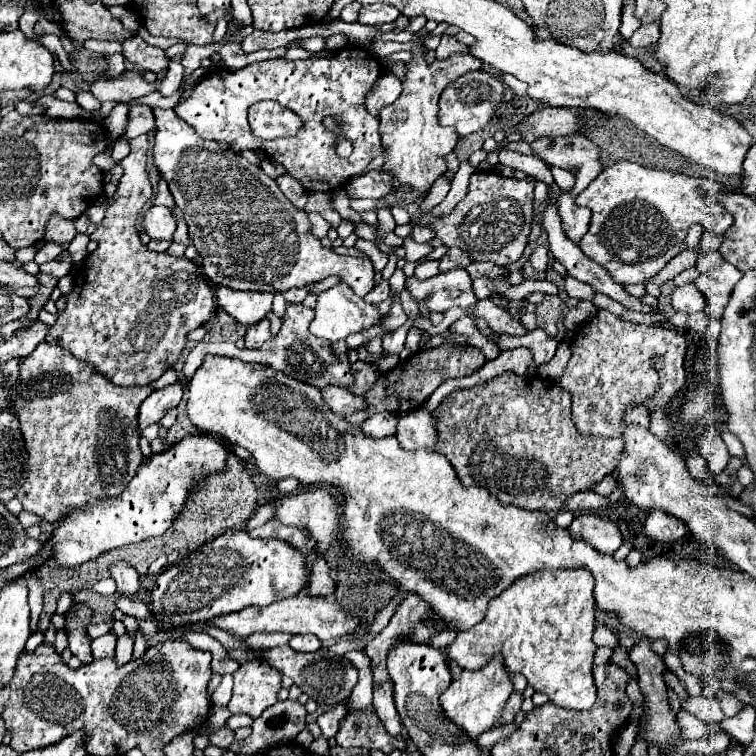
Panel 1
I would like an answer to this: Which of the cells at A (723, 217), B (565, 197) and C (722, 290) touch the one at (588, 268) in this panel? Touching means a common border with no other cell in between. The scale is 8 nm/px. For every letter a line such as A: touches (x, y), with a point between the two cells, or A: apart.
A: touches (599, 264)
B: touches (562, 224)
C: apart

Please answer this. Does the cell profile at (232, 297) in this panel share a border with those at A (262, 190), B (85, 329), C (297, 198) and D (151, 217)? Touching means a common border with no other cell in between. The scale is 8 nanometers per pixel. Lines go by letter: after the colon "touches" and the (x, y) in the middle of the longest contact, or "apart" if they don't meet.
A: touches (245, 290)
B: touches (214, 298)
C: apart
D: apart

